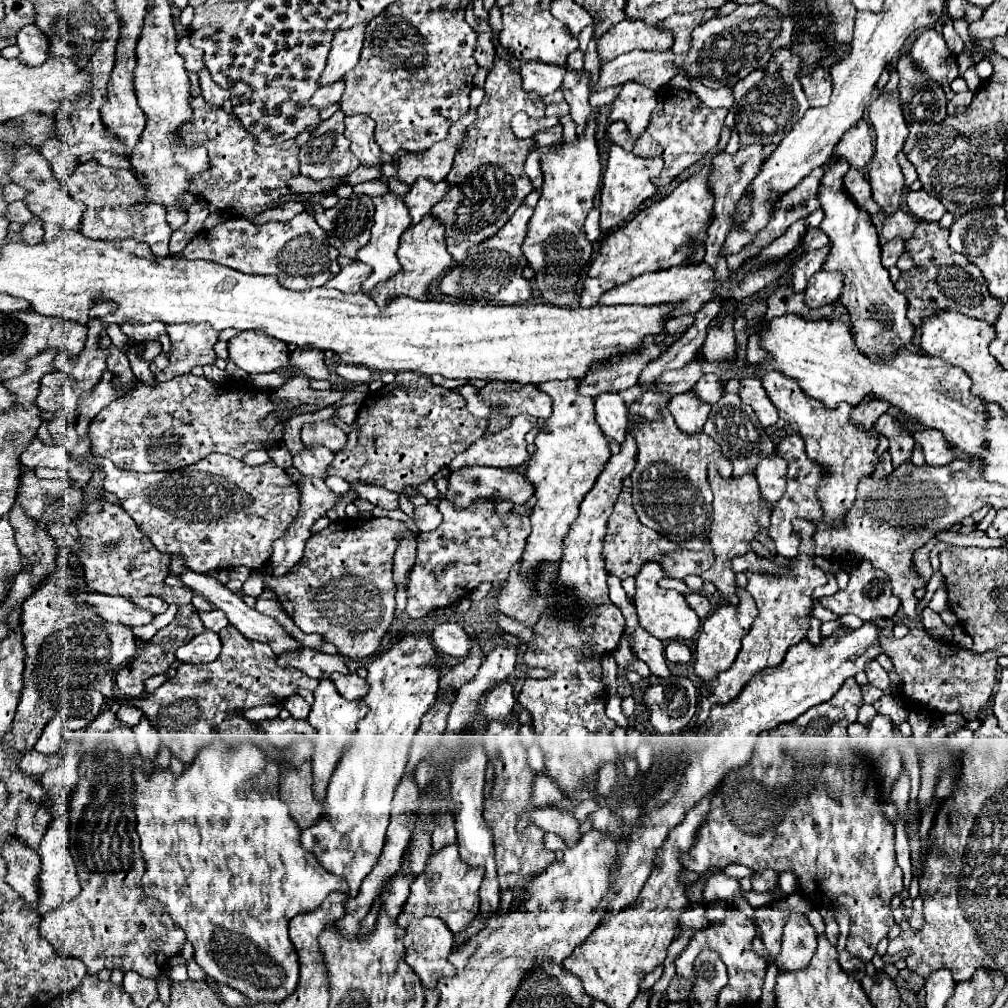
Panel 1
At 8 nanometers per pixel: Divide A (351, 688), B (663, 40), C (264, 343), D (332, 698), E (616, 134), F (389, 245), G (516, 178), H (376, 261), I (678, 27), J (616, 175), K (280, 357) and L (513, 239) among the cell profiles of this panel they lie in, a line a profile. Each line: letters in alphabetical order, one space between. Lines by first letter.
A
B
C K
D
E
F H
G
I
J
L

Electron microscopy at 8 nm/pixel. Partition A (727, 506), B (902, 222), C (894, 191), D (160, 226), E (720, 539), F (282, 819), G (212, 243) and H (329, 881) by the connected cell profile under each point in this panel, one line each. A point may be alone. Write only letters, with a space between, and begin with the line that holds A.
A E
B
C
D
F H
G

